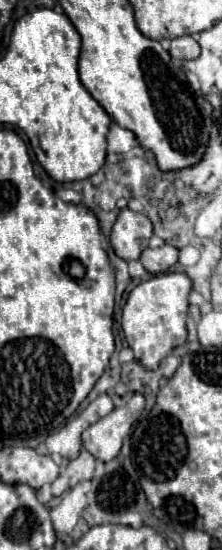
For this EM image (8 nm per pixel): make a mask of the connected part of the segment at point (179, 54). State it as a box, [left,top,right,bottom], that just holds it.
[170,36,200,60]

